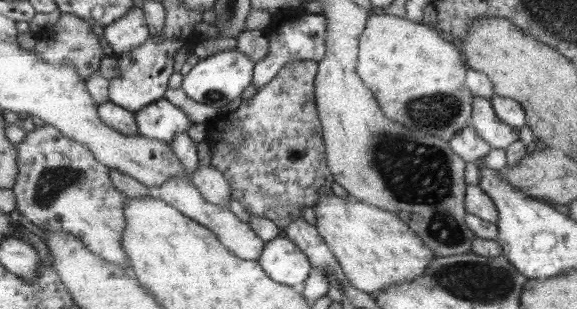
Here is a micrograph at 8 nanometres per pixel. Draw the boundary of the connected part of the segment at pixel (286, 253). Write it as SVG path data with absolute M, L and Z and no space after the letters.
M281 235L264 245L258 262L276 283L295 289L303 287L313 268L305 252Z

